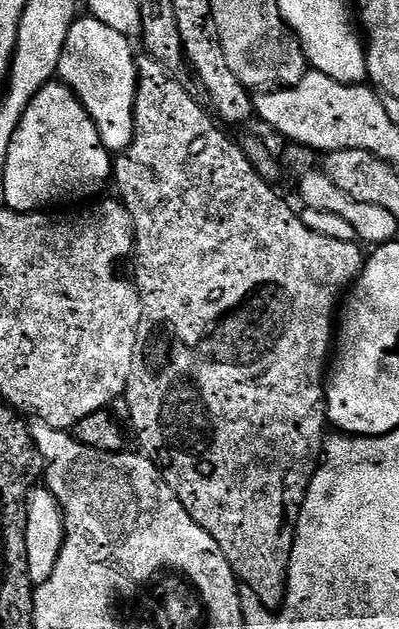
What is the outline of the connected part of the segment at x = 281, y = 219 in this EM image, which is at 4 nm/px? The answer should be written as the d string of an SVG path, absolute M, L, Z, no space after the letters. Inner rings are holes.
M141 57L141 58L138 58L138 60L137 60L137 104L136 104L136 105L135 105L135 133L134 133L134 135L133 135L133 140L132 140L132 141L131 141L131 145L130 145L130 146L129 146L129 147L128 147L128 149L126 149L126 150L125 150L125 151L123 151L123 152L120 152L120 154L118 154L118 155L117 155L117 156L116 156L116 159L115 159L115 162L114 162L114 164L113 164L113 179L114 179L114 180L115 180L115 187L116 187L116 183L117 183L117 191L118 191L118 193L117 193L117 192L116 192L116 194L117 194L117 195L118 195L118 196L119 196L119 199L120 199L120 202L122 202L122 203L124 203L124 205L125 205L125 208L127 208L127 210L128 210L128 211L129 211L129 215L130 215L130 217L131 217L131 218L133 218L133 255L134 255L134 256L135 256L135 260L136 260L136 259L137 259L137 276L135 276L135 282L136 282L136 284L137 284L137 292L139 292L139 293L140 293L140 295L141 295L141 320L140 320L140 321L139 321L139 333L138 333L138 334L137 334L137 340L136 340L136 341L135 341L135 357L131 357L131 377L130 377L130 378L129 378L129 380L128 380L128 381L127 381L127 385L126 385L126 386L125 386L125 394L124 394L124 396L123 396L123 403L126 403L126 405L127 405L127 406L129 406L129 423L130 423L130 424L129 424L129 423L128 423L128 426L129 426L129 427L130 427L130 428L131 428L131 431L132 431L132 427L131 427L131 426L133 426L133 431L134 431L134 433L135 433L135 434L137 434L137 443L138 443L138 445L139 445L139 446L141 446L141 447L138 447L138 448L140 448L140 450L141 450L141 451L142 451L142 452L144 452L144 454L146 454L146 455L148 455L148 456L150 456L150 457L155 457L155 462L156 462L156 464L157 464L157 466L158 466L158 467L160 467L160 469L161 469L161 472L162 472L162 473L163 473L163 477L164 477L164 478L165 478L165 480L166 480L166 481L167 481L167 485L171 485L171 489L175 489L175 497L179 497L179 501L183 501L183 509L187 509L187 513L191 513L191 517L192 517L192 518L193 518L193 520L194 520L194 521L195 521L195 522L197 522L197 523L198 523L198 524L199 524L199 525L200 525L200 527L202 527L202 528L203 528L203 529L207 529L207 533L211 533L211 537L215 537L215 542L217 542L217 543L218 543L218 545L219 545L219 549L220 549L220 550L221 550L221 552L222 552L222 553L223 553L223 557L227 557L227 561L228 561L228 562L229 562L229 564L230 564L230 565L231 565L231 569L232 569L232 570L233 570L233 572L234 572L234 573L235 573L235 574L237 574L237 578L238 578L238 580L240 580L240 582L241 582L241 583L242 583L242 584L244 584L244 586L246 586L246 587L249 587L249 588L250 588L250 589L251 589L251 593L255 593L255 597L259 597L259 601L260 601L260 602L261 602L261 603L262 603L262 604L263 604L263 606L264 606L264 607L267 607L267 608L270 608L270 609L279 609L279 608L280 608L280 607L281 607L281 606L282 606L282 605L283 605L283 604L284 604L284 603L285 603L285 594L286 594L286 593L287 593L287 585L288 585L288 584L289 584L289 566L290 566L290 565L291 565L291 553L292 553L292 552L293 552L293 542L294 542L294 541L295 541L295 537L296 537L296 536L297 536L297 522L298 522L298 521L299 521L299 517L300 517L300 516L301 516L301 506L302 506L302 505L303 505L303 501L304 501L304 500L305 500L305 498L306 498L306 497L307 497L307 489L308 489L308 488L309 488L309 486L310 486L310 485L311 485L311 481L312 481L312 480L313 480L313 474L315 474L315 472L316 472L316 471L317 471L317 464L318 464L318 463L320 463L320 461L321 461L321 457L322 457L322 454L323 454L323 448L324 448L324 446L325 446L325 444L326 444L326 442L327 442L327 434L326 434L326 435L325 435L325 427L326 427L326 428L327 428L327 416L326 416L326 413L325 413L325 385L326 385L326 382L327 382L327 366L326 366L326 367L325 367L325 358L327 358L327 357L328 357L328 355L329 355L329 358L330 358L330 355L331 355L331 348L332 348L332 347L333 347L333 346L334 346L334 343L335 343L335 316L336 316L336 315L337 315L337 314L338 314L338 311L339 311L339 304L340 304L340 303L341 303L341 302L342 302L342 299L343 299L343 296L344 296L344 295L345 295L345 294L346 294L346 291L347 291L347 288L348 288L348 287L349 287L349 286L350 286L350 284L352 284L352 283L353 283L353 282L354 282L354 280L356 280L356 278L357 278L357 276L358 276L358 275L360 275L360 274L361 274L361 269L362 269L362 267L364 267L364 265L365 265L365 260L366 260L366 256L365 256L365 255L364 255L364 254L362 254L362 255L361 255L361 251L360 251L360 249L361 249L361 250L362 250L362 248L361 248L361 247L360 247L360 246L358 246L358 244L357 244L357 243L352 243L352 242L351 242L351 241L335 241L335 240L334 240L334 238L332 238L332 237L323 237L323 236L322 236L322 235L320 235L320 233L311 233L311 229L307 229L307 225L303 225L303 221L302 221L302 220L301 220L301 216L300 216L300 214L298 214L298 212L297 212L297 211L296 211L296 210L295 210L295 211L294 211L294 212L293 212L293 211L292 211L292 209L291 209L291 208L289 208L289 207L288 207L288 205L287 205L287 204L285 204L285 203L284 203L284 201L283 201L283 200L281 200L281 199L280 199L280 197L279 197L279 196L277 196L277 195L276 195L276 193L275 193L275 192L273 192L273 190L275 190L275 187L274 187L274 184L272 184L272 183L269 183L269 182L268 182L268 181L266 181L266 180L265 180L265 179L264 179L264 178L263 178L263 177L259 177L259 173L258 173L258 172L257 172L257 171L256 171L256 169L255 169L255 168L254 168L254 167L253 167L253 166L252 166L252 165L251 165L251 161L247 161L247 157L246 157L246 156L245 156L245 155L244 155L244 154L243 154L243 152L241 152L241 149L240 149L240 146L238 146L238 144L237 144L237 143L236 143L236 142L234 142L234 140L233 140L233 143L232 143L232 141L231 141L231 140L229 140L229 139L228 139L228 137L227 137L227 136L225 136L225 135L224 135L224 133L223 133L223 132L221 132L221 131L220 131L220 129L221 129L221 130L222 130L222 128L221 128L221 127L220 127L220 126L218 126L218 124L217 124L217 123L216 123L216 122L215 122L215 119L214 119L214 116L213 116L213 115L212 115L212 114L210 114L210 112L209 112L209 111L208 111L208 110L206 110L206 111L207 111L207 112L205 112L205 111L204 111L204 109L203 109L203 108L201 108L201 107L200 107L200 105L199 105L199 104L197 104L197 103L196 103L196 101L195 101L195 100L193 100L193 95L192 95L192 93L191 93L191 92L189 92L189 91L188 91L188 89L187 89L187 88L185 88L185 87L184 87L184 85L183 85L183 84L181 84L181 83L180 83L180 81L179 81L179 80L177 80L177 79L180 79L180 78L178 78L178 76L177 76L177 75L176 75L176 74L173 74L173 73L170 73L170 72L169 72L169 70L168 70L168 69L167 69L167 68L165 68L165 66L163 66L163 65L162 65L162 63L160 63L160 62L159 62L159 61L155 61L155 60L154 60L154 59L151 59L151 58L148 58L148 57Z

